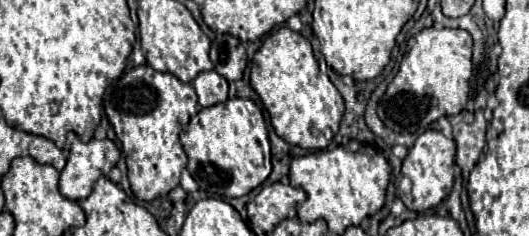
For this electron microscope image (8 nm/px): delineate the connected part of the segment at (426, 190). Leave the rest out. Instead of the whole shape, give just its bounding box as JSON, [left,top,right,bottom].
[401,130,455,212]

